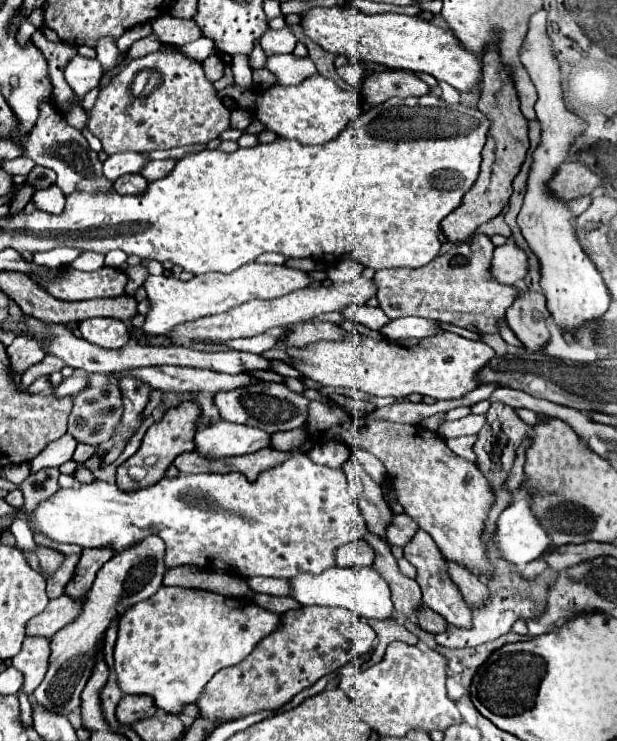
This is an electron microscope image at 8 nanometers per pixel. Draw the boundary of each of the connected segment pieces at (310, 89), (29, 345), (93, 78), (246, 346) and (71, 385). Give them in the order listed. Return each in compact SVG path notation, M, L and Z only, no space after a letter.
M316 73L298 85L272 85L268 89L258 89L254 105L254 115L272 133L284 139L296 139L304 145L318 145L332 141L352 119L362 113L360 97L350 89L340 89L332 79Z
M16 337L12 341L12 345L6 347L6 353L10 357L10 373L12 377L22 375L28 367L32 367L34 363L44 359L44 349L40 345L40 341L36 341L34 337Z
M76 55L64 69L64 77L68 85L74 89L78 97L84 97L88 91L96 89L102 79L102 67L98 59L86 59Z
M270 333L258 335L258 337L248 337L248 339L234 339L228 341L226 345L230 345L232 349L240 349L240 351L248 351L248 353L262 353L266 349L272 349L276 345L276 337Z
M74 373L72 377L66 377L56 389L54 389L54 395L56 397L74 397L76 393L80 393L88 383L88 377L82 375L82 373Z

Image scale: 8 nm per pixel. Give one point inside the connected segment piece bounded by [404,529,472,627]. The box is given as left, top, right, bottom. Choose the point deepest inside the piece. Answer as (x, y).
(438, 593)

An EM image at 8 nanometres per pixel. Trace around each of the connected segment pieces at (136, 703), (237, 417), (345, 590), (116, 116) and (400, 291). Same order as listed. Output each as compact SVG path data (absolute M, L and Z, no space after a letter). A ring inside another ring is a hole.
M124 695L116 715L122 723L136 723L144 717L154 717L160 709L154 705L154 701L148 701L148 697L132 697L132 695Z
M258 381L258 383L252 383L252 385L240 387L240 389L216 393L214 395L214 405L218 407L220 417L224 421L266 429L266 433L276 433L276 431L290 431L290 429L296 429L296 427L304 425L308 399L300 393L290 391L284 383Z
M332 567L324 573L300 573L290 581L290 597L300 605L326 605L346 607L362 619L388 619L394 611L388 583L372 567Z
M156 51L146 57L134 59L110 81L106 89L98 93L88 127L102 141L102 147L108 155L122 151L144 153L152 149L172 149L180 145L208 143L230 127L230 111L216 97L216 91L212 83L204 77L204 69L200 63L178 53Z
M474 235L468 243L460 243L450 253L442 253L440 259L430 261L418 269L382 269L374 275L378 289L380 309L390 317L418 315L426 319L438 319L452 323L474 333L496 333L496 321L504 317L504 311L516 299L514 285L500 285L490 281L490 259L494 245L488 235Z

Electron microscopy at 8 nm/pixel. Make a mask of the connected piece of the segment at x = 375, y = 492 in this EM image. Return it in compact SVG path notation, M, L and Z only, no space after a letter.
M350 459L344 465L344 471L348 475L348 491L352 499L356 499L356 503L360 505L368 529L384 537L392 511L382 497L382 487L370 479L370 475L362 469L362 465L356 459Z

